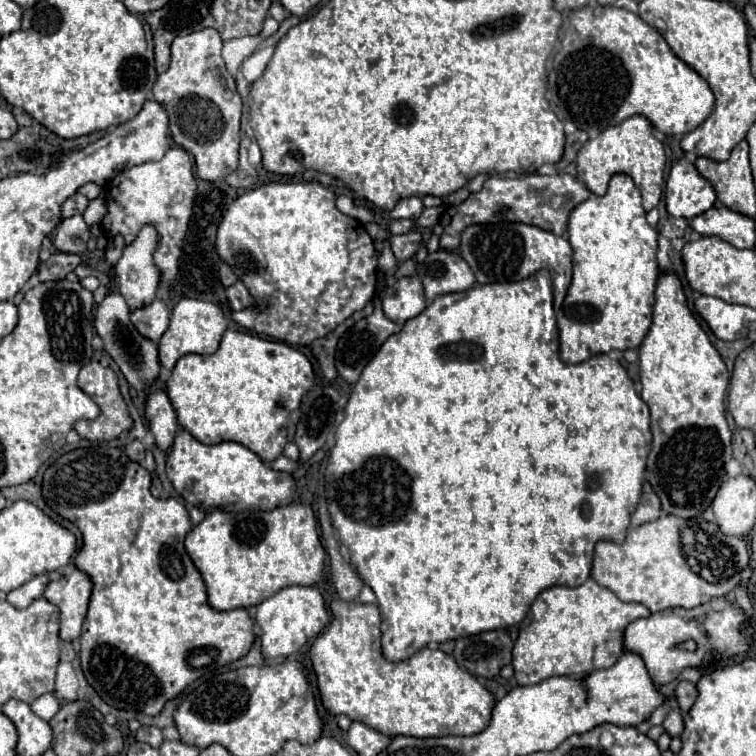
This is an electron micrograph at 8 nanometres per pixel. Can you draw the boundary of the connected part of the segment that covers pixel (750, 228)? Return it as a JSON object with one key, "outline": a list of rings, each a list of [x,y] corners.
{"outline":[[[711,207],[709,211],[693,217],[691,227],[699,235],[721,237],[723,241],[731,243],[737,249],[755,247],[755,221],[729,207],[721,207],[721,209]]]}

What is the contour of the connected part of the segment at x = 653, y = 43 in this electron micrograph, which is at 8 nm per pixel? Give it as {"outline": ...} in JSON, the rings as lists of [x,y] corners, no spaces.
{"outline":[[[587,5],[573,11],[561,49],[553,59],[553,71],[557,75],[557,93],[551,97],[551,107],[561,121],[571,119],[579,129],[591,129],[591,125],[617,125],[627,117],[643,115],[663,135],[683,135],[703,123],[715,103],[709,83],[669,49],[661,33],[647,25],[637,13],[619,7]]]}

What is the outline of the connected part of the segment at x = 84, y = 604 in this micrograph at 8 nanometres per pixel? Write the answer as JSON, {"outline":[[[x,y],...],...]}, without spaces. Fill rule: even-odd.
{"outline":[[[79,569],[47,585],[43,597],[61,609],[61,639],[75,641],[81,635],[81,625],[87,615],[91,589],[91,577]]]}

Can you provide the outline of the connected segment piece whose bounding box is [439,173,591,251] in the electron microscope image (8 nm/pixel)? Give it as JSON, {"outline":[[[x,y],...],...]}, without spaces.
{"outline":[[[521,175],[521,177],[489,177],[483,183],[483,189],[479,193],[471,193],[461,205],[451,207],[443,213],[441,225],[441,249],[457,249],[461,241],[461,233],[467,225],[473,223],[499,223],[499,221],[519,221],[527,225],[541,227],[545,231],[551,231],[555,235],[565,235],[567,231],[567,219],[569,213],[591,197],[591,191],[577,181],[571,175]]]}

